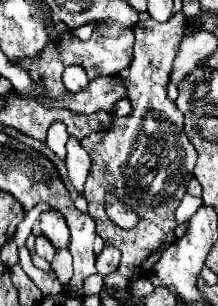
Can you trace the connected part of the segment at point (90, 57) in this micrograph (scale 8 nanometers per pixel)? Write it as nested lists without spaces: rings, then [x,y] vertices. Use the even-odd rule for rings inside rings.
[[[104,20],[96,32],[92,34],[90,40],[80,40],[76,38],[70,30],[64,32],[64,36],[58,40],[56,50],[60,54],[60,60],[64,66],[70,64],[80,64],[88,78],[98,78],[98,76],[108,76],[108,74],[120,74],[130,66],[132,60],[132,46],[134,46],[134,32],[132,28],[126,28],[114,20]]]

